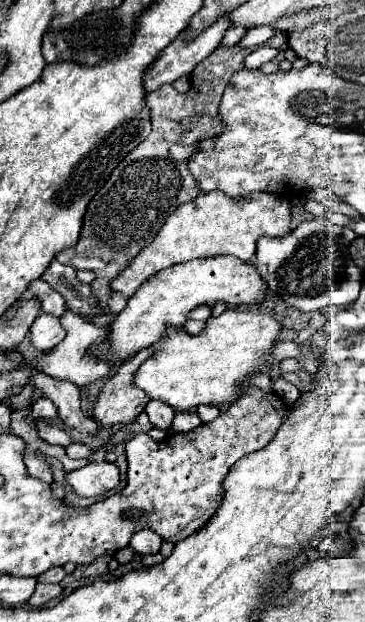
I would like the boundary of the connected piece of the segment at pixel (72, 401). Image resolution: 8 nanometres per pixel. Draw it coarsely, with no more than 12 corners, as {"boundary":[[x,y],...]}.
{"boundary":[[35,373],[31,381],[59,407],[67,427],[89,435],[99,429],[81,415],[75,383]]}

